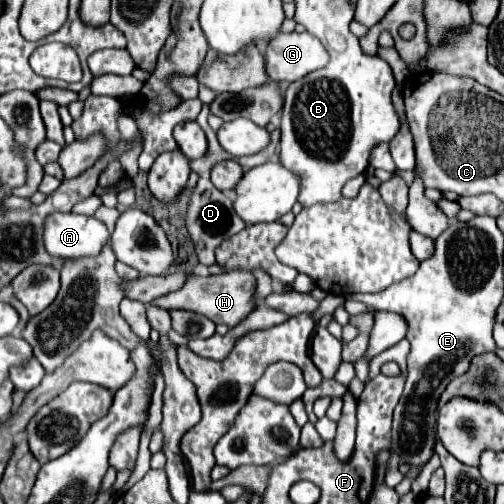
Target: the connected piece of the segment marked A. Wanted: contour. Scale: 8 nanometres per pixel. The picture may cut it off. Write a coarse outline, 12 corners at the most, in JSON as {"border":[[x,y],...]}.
{"border":[[74,212],[46,218],[50,256],[98,256],[110,244],[104,222]]}

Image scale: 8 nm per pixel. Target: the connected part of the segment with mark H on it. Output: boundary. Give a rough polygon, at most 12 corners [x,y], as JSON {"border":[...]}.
{"border":[[250,272],[188,274],[180,290],[152,300],[234,326],[254,310]]}

